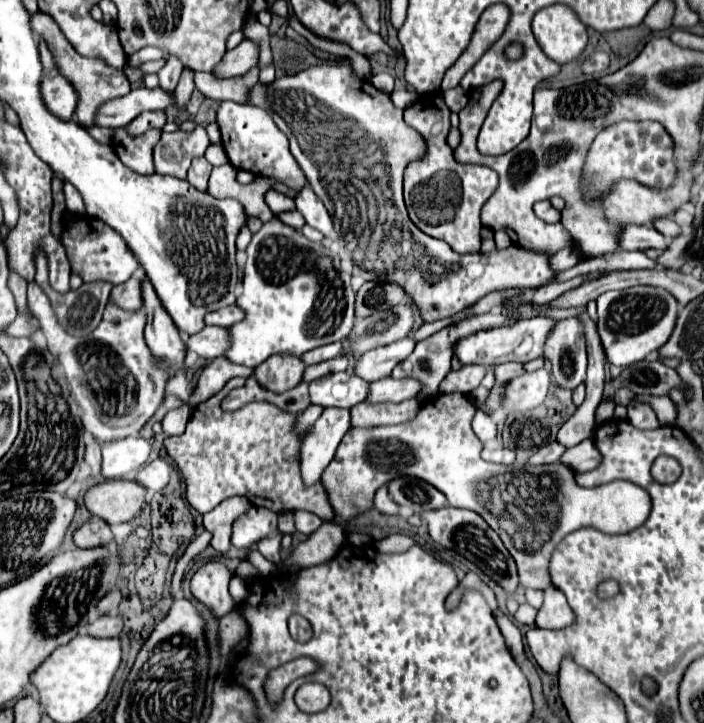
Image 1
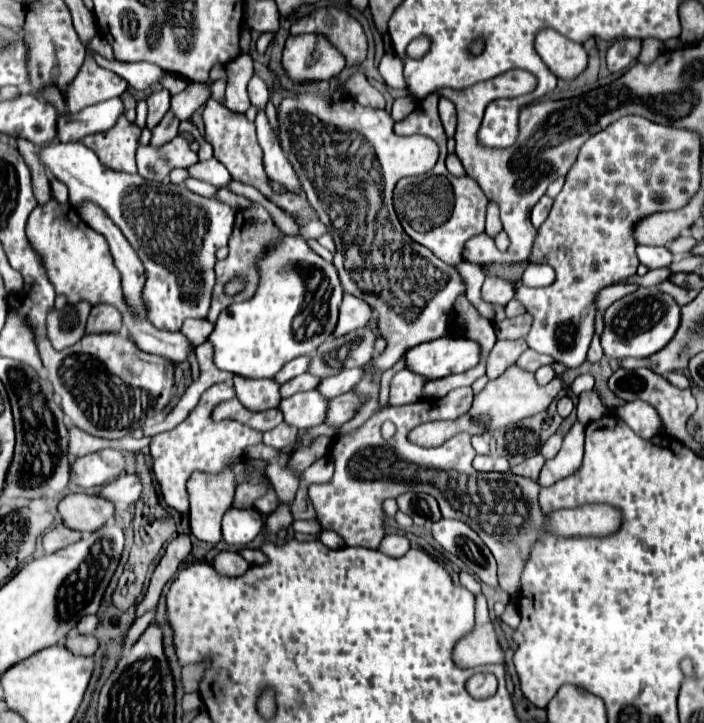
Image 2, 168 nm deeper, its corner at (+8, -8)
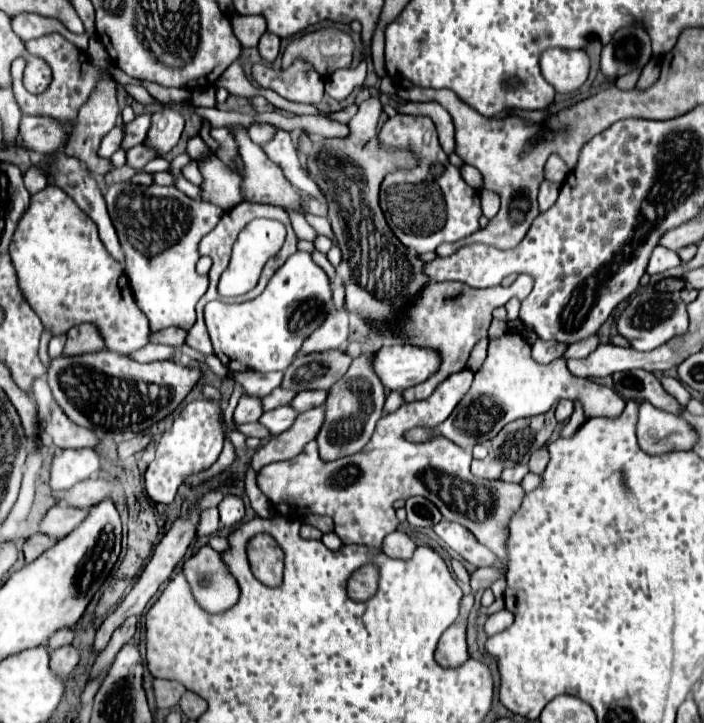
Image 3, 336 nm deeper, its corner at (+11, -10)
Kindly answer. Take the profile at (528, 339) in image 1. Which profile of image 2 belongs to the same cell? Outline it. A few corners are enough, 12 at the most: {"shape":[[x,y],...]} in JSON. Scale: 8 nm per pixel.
{"shape":[[444,335],[404,353],[406,369],[426,379],[478,363],[474,341]]}

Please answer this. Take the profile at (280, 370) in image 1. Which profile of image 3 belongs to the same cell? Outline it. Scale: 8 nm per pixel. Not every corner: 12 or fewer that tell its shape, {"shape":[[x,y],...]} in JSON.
{"shape":[[243,393],[235,409],[235,425],[259,421],[261,399]]}

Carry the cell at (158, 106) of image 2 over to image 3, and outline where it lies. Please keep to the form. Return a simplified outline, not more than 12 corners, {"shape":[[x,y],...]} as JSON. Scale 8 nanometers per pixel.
{"shape":[[137,115],[125,125],[125,139],[121,147],[131,149],[143,143],[149,127],[151,115]]}

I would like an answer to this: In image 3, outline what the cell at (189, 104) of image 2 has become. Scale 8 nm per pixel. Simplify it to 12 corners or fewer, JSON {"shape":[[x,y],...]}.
{"shape":[[161,107],[145,143],[163,155],[177,145],[185,119]]}

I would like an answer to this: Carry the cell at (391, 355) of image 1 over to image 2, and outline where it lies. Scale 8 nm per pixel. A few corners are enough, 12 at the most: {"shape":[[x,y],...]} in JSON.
{"shape":[[348,369],[320,381],[316,389],[332,399],[348,393],[360,379],[360,369]]}

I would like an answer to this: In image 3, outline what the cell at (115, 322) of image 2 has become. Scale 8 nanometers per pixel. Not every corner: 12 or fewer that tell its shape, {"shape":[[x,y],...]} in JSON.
{"shape":[[93,323],[67,331],[63,355],[105,349],[105,339]]}

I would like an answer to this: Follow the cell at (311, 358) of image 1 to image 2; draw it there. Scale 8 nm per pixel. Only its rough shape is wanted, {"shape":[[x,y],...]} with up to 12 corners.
{"shape":[[296,357],[274,381],[282,385],[292,377],[306,373],[310,357]]}

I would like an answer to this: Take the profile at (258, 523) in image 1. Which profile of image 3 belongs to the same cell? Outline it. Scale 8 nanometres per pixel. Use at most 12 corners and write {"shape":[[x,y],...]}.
{"shape":[[227,495],[219,503],[221,523],[227,529],[241,525],[245,507],[239,497]]}

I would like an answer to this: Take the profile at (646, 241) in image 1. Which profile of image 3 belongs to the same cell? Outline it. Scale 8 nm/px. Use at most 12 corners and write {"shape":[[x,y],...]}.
{"shape":[[655,247],[647,265],[647,273],[663,273],[679,267],[677,253]]}

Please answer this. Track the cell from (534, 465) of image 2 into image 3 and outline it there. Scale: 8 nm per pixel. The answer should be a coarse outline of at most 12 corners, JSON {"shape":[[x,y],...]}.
{"shape":[[517,465],[505,469],[501,479],[511,483],[521,483],[529,467]]}

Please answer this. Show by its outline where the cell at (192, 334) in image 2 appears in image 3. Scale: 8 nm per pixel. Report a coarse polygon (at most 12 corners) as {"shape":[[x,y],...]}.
{"shape":[[167,327],[153,333],[153,343],[181,347],[187,331]]}

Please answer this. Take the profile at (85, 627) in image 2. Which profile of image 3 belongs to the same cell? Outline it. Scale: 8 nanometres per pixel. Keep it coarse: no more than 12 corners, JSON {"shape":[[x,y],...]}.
{"shape":[[63,627],[49,639],[49,647],[57,649],[73,643],[75,629]]}

